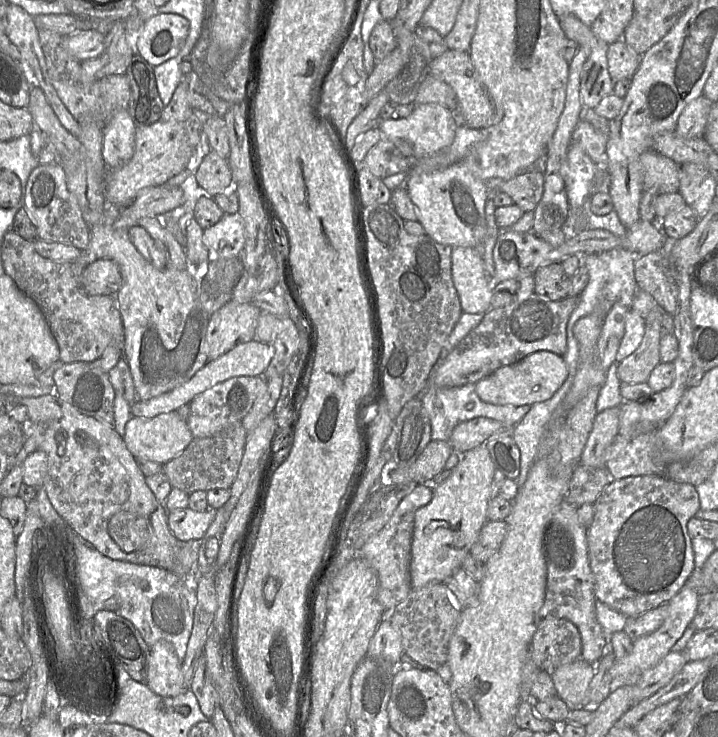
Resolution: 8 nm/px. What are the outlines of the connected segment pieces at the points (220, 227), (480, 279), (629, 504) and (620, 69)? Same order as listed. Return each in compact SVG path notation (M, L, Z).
M224 213L216 224L204 230L203 242L213 258L241 256L245 245L245 234L239 213Z
M471 247L452 248L452 278L463 312L487 313L493 289L489 287L481 256Z
M664 475L630 476L609 483L594 503L594 518L587 529L596 599L628 618L667 604L682 590L696 569L687 524L699 509L695 486L674 482Z
M623 39L608 46L607 64L613 82L621 79L631 79L639 67L640 56L634 53Z

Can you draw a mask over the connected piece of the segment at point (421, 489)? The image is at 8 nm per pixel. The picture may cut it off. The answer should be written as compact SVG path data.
M419 483L401 500L384 527L375 533L360 550L360 557L376 571L378 576L378 601L383 607L382 620L391 619L396 607L412 590L409 568L415 513L431 501L433 493L434 489L429 483Z

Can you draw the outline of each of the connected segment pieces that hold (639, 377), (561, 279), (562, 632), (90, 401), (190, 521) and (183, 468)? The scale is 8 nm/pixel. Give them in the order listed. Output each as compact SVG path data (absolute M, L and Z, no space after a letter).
M651 312L645 318L645 333L639 347L618 363L617 376L622 383L646 383L652 370L661 362L659 344L662 314Z
M555 262L539 267L534 275L535 293L552 301L563 300L569 296L571 277Z
M542 619L533 636L530 658L542 671L551 673L561 665L581 658L581 636L566 619Z
M73 362L58 368L54 373L55 394L80 413L114 425L115 390L111 385L108 373L93 367L90 363Z
M189 507L167 512L168 527L172 534L183 542L205 538L216 516L216 509L197 512Z
M238 422L213 436L194 438L181 454L163 465L171 486L188 495L199 490L207 492L215 488L229 489L238 473L247 434L242 422Z

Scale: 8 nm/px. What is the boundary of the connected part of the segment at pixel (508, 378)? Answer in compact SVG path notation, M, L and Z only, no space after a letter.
M550 351L534 352L523 359L502 366L475 384L476 393L485 402L495 405L533 405L550 399L563 385L568 368L563 356Z

